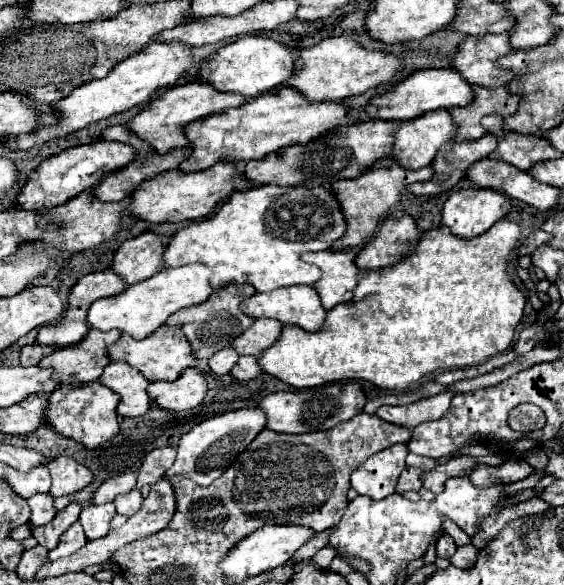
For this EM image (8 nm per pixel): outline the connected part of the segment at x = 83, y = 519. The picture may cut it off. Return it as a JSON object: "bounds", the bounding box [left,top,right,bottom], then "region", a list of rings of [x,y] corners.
{"bounds":[79,504,115,540],"region":[[[101,504],[101,506],[89,506],[81,512],[79,522],[85,528],[87,540],[103,538],[109,532],[109,522],[115,516],[115,504]]]}

